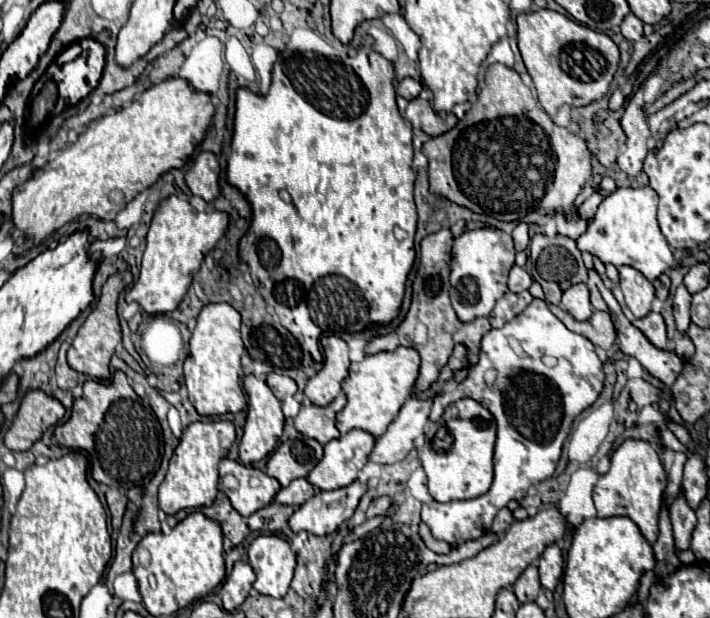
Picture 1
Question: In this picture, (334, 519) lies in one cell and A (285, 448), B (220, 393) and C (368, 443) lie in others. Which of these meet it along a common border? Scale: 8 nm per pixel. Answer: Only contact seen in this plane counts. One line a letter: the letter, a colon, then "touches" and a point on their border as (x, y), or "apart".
A: apart
B: apart
C: touches (340, 487)

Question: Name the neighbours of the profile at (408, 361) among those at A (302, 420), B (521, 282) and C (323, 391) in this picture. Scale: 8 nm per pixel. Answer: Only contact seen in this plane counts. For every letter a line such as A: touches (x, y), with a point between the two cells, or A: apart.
A: touches (338, 412)
B: apart
C: touches (345, 378)

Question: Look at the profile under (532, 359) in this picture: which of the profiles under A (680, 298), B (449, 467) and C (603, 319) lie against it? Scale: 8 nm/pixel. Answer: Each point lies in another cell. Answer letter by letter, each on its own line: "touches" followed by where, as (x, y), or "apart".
A: apart
B: touches (492, 457)
C: touches (568, 328)

